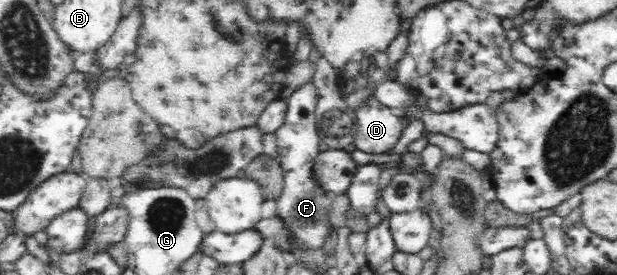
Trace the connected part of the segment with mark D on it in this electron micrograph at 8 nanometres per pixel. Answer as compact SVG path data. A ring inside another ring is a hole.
M373 96L368 97L355 110L356 135L354 147L369 154L381 154L392 150L408 126L402 116L386 105L378 103Z

